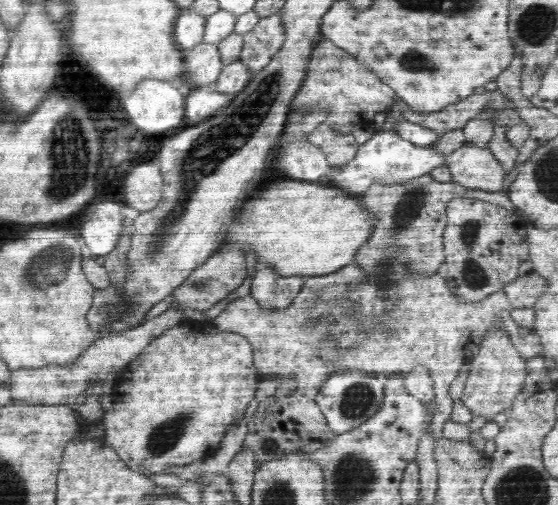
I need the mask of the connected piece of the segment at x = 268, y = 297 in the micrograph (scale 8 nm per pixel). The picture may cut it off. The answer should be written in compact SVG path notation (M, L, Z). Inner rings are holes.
M263 267L257 270L257 274L252 278L250 296L263 308L283 309L300 293L305 282L306 277L301 275L280 277L275 269Z

